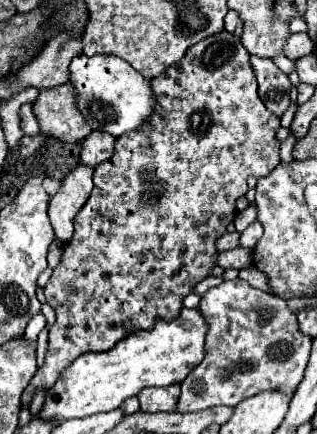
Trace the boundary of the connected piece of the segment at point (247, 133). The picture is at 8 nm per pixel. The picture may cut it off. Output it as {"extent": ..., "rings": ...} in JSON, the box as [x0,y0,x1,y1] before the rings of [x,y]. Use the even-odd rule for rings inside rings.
{"extent":[22,31,280,409],"rings":[[[220,31],[200,43],[196,43],[196,47],[192,47],[192,51],[188,51],[188,55],[184,55],[184,59],[180,59],[180,63],[174,63],[172,67],[168,67],[168,71],[164,71],[164,75],[156,77],[150,81],[150,87],[156,95],[156,107],[152,117],[148,117],[136,131],[130,131],[128,135],[120,135],[120,139],[116,139],[116,147],[114,147],[114,155],[112,159],[100,163],[94,169],[94,189],[90,199],[86,201],[86,205],[80,209],[80,213],[74,219],[74,237],[64,245],[64,253],[60,259],[60,265],[54,269],[48,285],[44,287],[44,295],[46,295],[46,303],[54,309],[56,313],[56,321],[50,327],[50,335],[48,335],[48,351],[46,351],[46,361],[44,365],[36,371],[36,375],[32,377],[32,381],[28,383],[28,387],[22,393],[22,407],[28,409],[32,397],[36,395],[36,391],[50,391],[50,387],[54,387],[56,379],[62,375],[62,371],[80,355],[90,353],[90,351],[108,351],[110,347],[114,347],[120,339],[140,331],[140,329],[150,329],[154,325],[156,317],[162,319],[174,319],[180,309],[182,309],[182,299],[192,291],[192,287],[202,281],[204,277],[208,277],[210,269],[214,267],[216,261],[216,239],[226,233],[226,225],[236,217],[236,199],[246,195],[252,187],[256,187],[256,181],[264,175],[268,175],[272,169],[278,167],[280,163],[280,141],[276,139],[276,131],[280,127],[280,119],[270,113],[264,103],[258,97],[258,85],[256,85],[256,77],[254,71],[250,67],[248,61],[250,53],[246,51],[246,47],[242,45],[240,37],[228,33],[228,31]]]}

